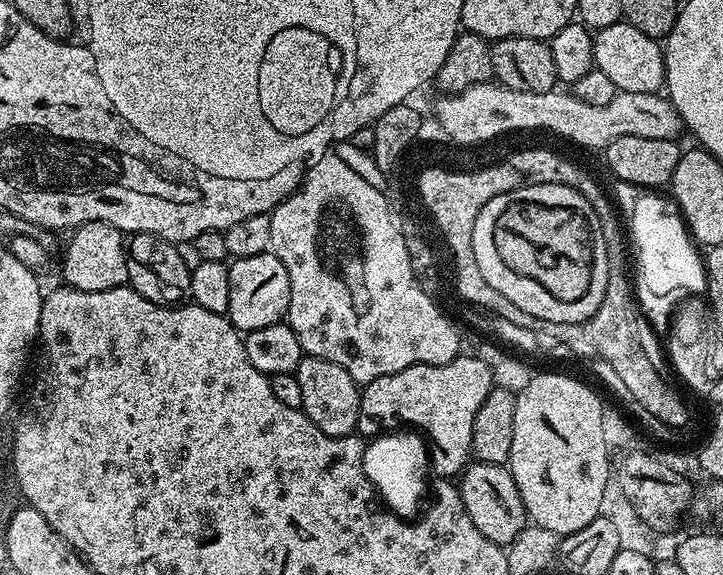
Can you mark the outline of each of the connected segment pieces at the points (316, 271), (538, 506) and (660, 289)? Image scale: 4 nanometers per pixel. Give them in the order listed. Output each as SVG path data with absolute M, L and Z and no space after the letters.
M324 154L307 165L300 187L291 192L270 214L270 250L279 258L282 266L286 266L286 274L290 274L290 306L286 323L294 330L301 349L307 355L321 356L330 362L338 362L338 366L342 366L342 370L346 370L346 374L350 374L350 378L354 378L354 382L361 386L374 382L374 378L382 378L386 374L398 374L398 370L406 370L415 364L445 364L455 356L461 355L461 331L457 327L449 327L432 304L421 295L416 284L413 284L400 236L388 219L391 210L388 199L385 193L374 190L374 186L364 181L355 170L350 170L350 166L342 162L342 158L335 154Z
M539 372L533 375L532 380L525 389L516 392L516 405L514 406L514 439L510 441L510 458L507 467L510 469L514 482L522 494L524 510L528 514L528 519L537 528L554 530L554 534L561 538L574 534L582 530L582 526L590 526L594 518L601 515L604 504L604 495L608 492L608 448L605 435L603 434L603 410L605 405L596 397L596 392L588 384L583 384L580 380L575 380L572 376L563 376L560 372Z
M646 192L633 201L630 215L630 236L640 250L641 287L655 294L674 294L680 290L703 293L707 289L707 276L704 261L691 233L680 215L677 205L667 197L660 198L657 193Z

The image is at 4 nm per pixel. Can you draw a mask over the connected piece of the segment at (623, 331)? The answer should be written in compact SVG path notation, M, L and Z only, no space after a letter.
M524 148L521 152L516 152L510 156L511 163L515 164L517 169L522 170L522 176L529 184L565 184L568 188L572 188L575 192L580 192L582 198L586 198L586 202L590 202L590 206L594 210L594 214L598 214L598 222L602 226L602 238L606 238L606 254L608 255L608 285L606 286L606 294L602 298L602 306L598 306L598 310L588 320L583 320L577 324L563 324L562 322L543 321L542 329L543 335L549 336L550 341L557 344L563 344L569 353L577 352L580 356L597 356L604 364L609 364L610 367L616 371L616 376L622 383L628 387L628 396L633 401L640 397L640 388L642 386L656 386L650 384L654 378L654 366L650 364L646 358L645 351L640 352L640 344L636 344L636 312L632 312L632 303L636 300L628 300L628 290L633 287L633 281L630 280L624 284L624 279L630 276L630 269L628 269L628 248L624 245L624 236L626 240L626 232L623 228L620 229L620 220L616 217L618 208L610 199L609 193L600 189L600 184L592 176L587 176L578 165L572 160L567 160L564 156L559 156L552 148Z

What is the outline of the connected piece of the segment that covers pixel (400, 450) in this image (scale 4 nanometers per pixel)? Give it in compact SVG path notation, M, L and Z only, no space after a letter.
M397 430L393 433L381 433L365 445L363 473L384 506L400 519L410 522L419 517L424 504L422 500L428 494L428 484L423 480L424 468L426 472L429 462L430 454L423 437L416 432Z

